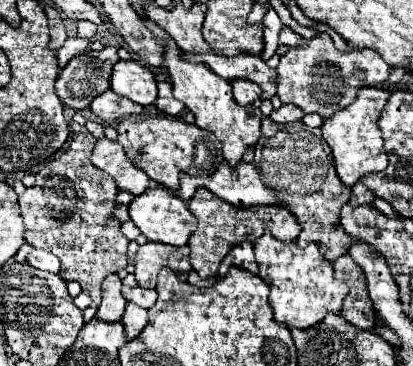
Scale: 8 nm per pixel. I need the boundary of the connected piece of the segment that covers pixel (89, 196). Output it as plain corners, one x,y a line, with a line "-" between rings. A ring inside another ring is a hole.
87,131
71,133
71,139
53,161
39,173
31,189
19,197
19,209
25,223
25,241
31,247
45,249
59,257
61,279
77,281
93,299
93,307
101,303
101,281
109,273
127,267
127,237
121,233
121,223
113,215
117,183
91,163
95,137

